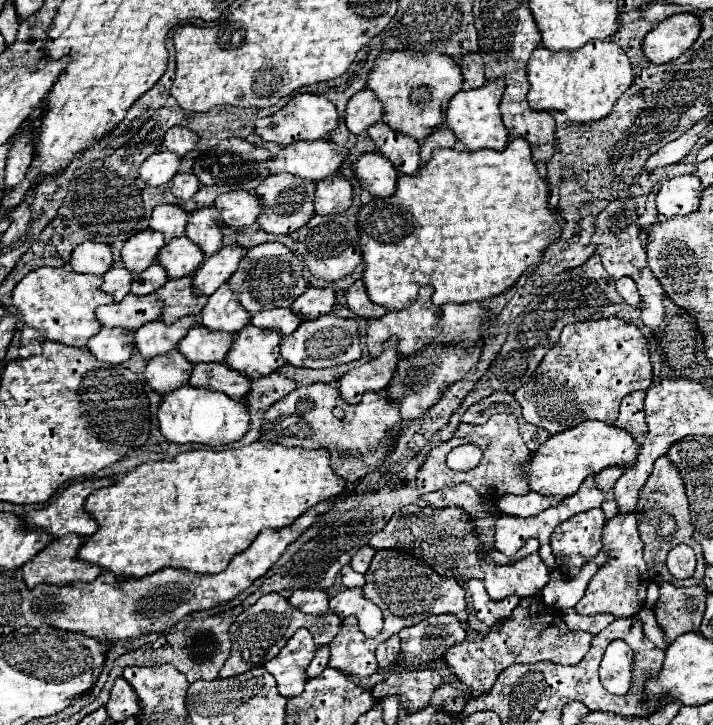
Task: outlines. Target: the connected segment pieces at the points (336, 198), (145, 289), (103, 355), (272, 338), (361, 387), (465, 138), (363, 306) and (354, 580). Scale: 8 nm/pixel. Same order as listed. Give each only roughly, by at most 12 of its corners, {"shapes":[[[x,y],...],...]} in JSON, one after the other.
{"shapes":[[[334,173],[316,189],[316,213],[342,213],[352,205],[350,179]],[[152,263],[134,275],[132,293],[150,295],[170,277],[166,269]],[[102,327],[86,347],[98,361],[126,363],[136,351],[134,333]],[[248,325],[224,363],[250,379],[286,363],[278,331]],[[396,337],[380,357],[338,381],[346,403],[388,387],[400,361]],[[504,79],[460,91],[448,127],[468,151],[508,143],[500,117]],[[364,281],[346,291],[348,309],[366,319],[386,315],[386,309],[372,303]],[[348,565],[342,569],[344,587],[362,587],[364,575],[352,571]]]}

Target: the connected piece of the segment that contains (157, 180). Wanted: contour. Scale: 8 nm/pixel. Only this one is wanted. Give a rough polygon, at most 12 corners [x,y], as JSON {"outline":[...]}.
{"outline":[[162,149],[144,161],[140,177],[158,187],[180,171],[180,157]]}

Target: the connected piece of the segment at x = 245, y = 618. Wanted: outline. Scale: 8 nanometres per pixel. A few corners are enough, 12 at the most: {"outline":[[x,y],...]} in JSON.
{"outline":[[280,593],[246,609],[232,631],[220,677],[262,667],[306,627],[316,647],[340,617],[306,615]]}

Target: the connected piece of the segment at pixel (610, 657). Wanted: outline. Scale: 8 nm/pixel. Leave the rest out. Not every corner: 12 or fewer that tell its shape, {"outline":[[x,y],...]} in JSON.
{"outline":[[616,639],[606,647],[600,681],[608,693],[632,685],[632,649]]}

